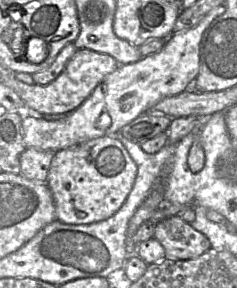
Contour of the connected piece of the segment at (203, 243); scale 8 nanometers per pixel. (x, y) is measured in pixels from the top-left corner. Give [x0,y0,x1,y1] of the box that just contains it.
[154,215,211,259]

